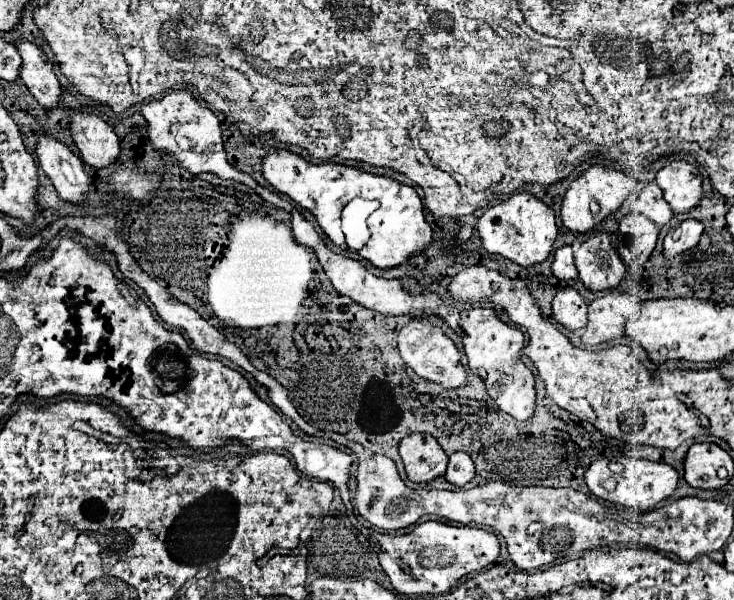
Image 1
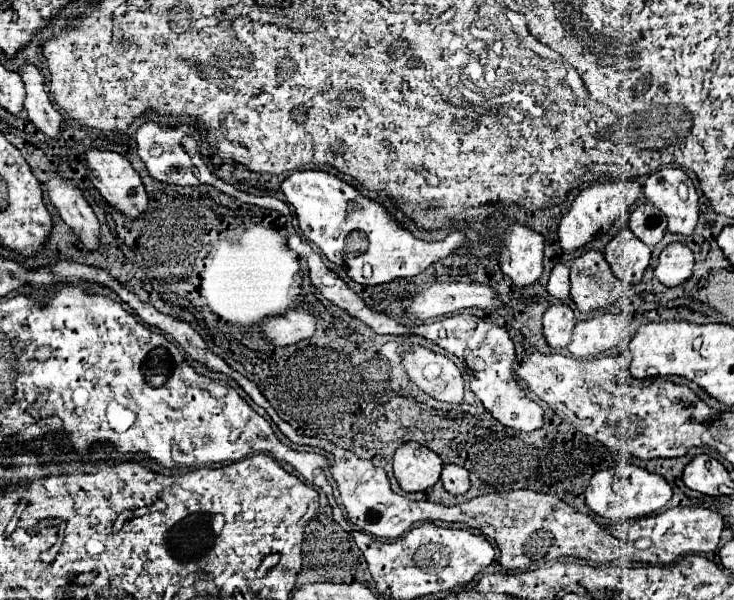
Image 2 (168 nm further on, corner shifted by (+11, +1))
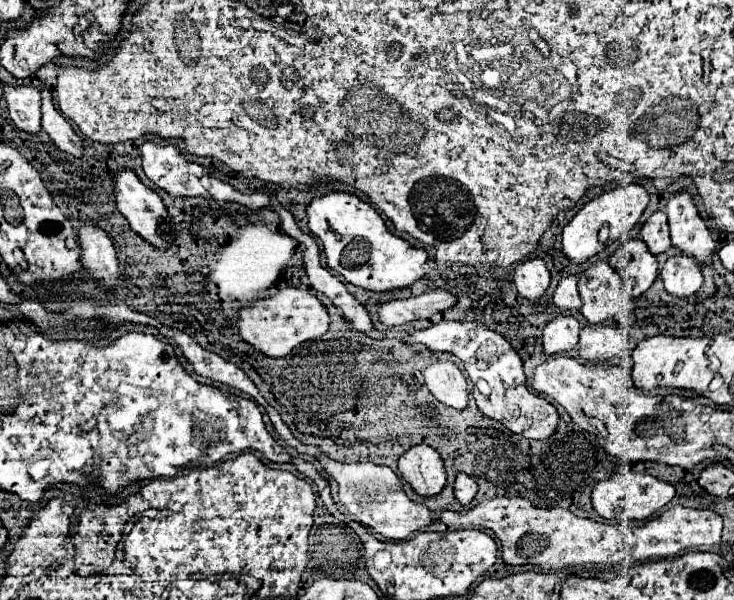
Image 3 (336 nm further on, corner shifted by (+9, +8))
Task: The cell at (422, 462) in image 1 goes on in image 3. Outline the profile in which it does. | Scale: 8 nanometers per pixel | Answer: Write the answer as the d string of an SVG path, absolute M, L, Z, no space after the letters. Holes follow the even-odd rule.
M417 445L399 457L399 473L417 495L433 497L445 487L447 473L443 459L433 447Z

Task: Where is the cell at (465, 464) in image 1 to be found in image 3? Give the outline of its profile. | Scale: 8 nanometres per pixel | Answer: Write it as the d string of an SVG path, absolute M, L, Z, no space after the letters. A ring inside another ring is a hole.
M459 473L455 479L455 497L461 505L469 505L477 495L477 485L471 477L467 477L465 473Z

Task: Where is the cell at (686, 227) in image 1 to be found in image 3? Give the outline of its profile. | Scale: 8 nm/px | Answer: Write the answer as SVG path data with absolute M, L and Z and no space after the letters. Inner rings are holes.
M687 255L669 257L661 271L661 279L665 283L665 291L679 299L695 295L703 285L701 269Z

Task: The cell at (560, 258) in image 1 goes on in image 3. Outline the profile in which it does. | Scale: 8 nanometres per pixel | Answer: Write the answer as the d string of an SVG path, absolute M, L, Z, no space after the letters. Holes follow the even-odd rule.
M563 277L553 295L553 303L565 311L581 311L581 297L577 289L577 277Z

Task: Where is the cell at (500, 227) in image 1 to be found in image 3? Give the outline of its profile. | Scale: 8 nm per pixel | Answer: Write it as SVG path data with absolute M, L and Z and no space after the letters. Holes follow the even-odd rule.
M529 259L517 265L513 283L521 297L525 297L531 303L537 303L545 295L551 283L551 275L541 259Z

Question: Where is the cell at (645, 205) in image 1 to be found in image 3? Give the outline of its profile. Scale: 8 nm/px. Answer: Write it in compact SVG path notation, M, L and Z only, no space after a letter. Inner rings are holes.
M655 211L651 215L651 219L643 225L641 239L647 243L647 247L649 247L649 251L653 255L661 255L661 253L665 253L671 247L667 215L663 211Z

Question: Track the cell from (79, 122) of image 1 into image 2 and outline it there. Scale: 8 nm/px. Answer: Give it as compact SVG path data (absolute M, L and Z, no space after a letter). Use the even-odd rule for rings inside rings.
M91 148L85 152L85 164L87 164L87 178L101 192L101 196L109 204L113 204L117 210L121 210L129 218L137 218L141 212L147 210L147 194L145 194L143 182L141 182L139 174L131 168L131 164L125 156L121 156L113 150Z

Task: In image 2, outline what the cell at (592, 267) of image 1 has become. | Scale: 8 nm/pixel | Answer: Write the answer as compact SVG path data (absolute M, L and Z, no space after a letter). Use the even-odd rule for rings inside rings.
M585 250L569 262L571 270L571 300L581 312L599 310L613 304L625 294L625 286L615 278L601 250Z

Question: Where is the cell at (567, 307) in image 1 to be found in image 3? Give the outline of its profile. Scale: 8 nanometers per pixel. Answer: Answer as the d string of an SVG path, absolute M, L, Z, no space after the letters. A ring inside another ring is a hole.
M557 317L543 329L543 353L559 355L573 349L579 341L579 321L575 317Z

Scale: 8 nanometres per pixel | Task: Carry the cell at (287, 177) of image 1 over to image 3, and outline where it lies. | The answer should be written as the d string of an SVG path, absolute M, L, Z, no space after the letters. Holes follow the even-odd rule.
M327 193L309 203L307 215L311 233L323 241L327 265L341 273L347 283L375 293L385 293L411 287L425 275L423 265L427 261L427 251L413 249L401 237L389 233L379 213L359 197L351 193Z

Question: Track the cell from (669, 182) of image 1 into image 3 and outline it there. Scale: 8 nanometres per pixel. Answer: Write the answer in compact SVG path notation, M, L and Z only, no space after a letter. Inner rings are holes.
M687 191L671 195L665 213L669 217L673 245L681 253L693 257L697 265L711 265L717 243L699 217L691 195Z

